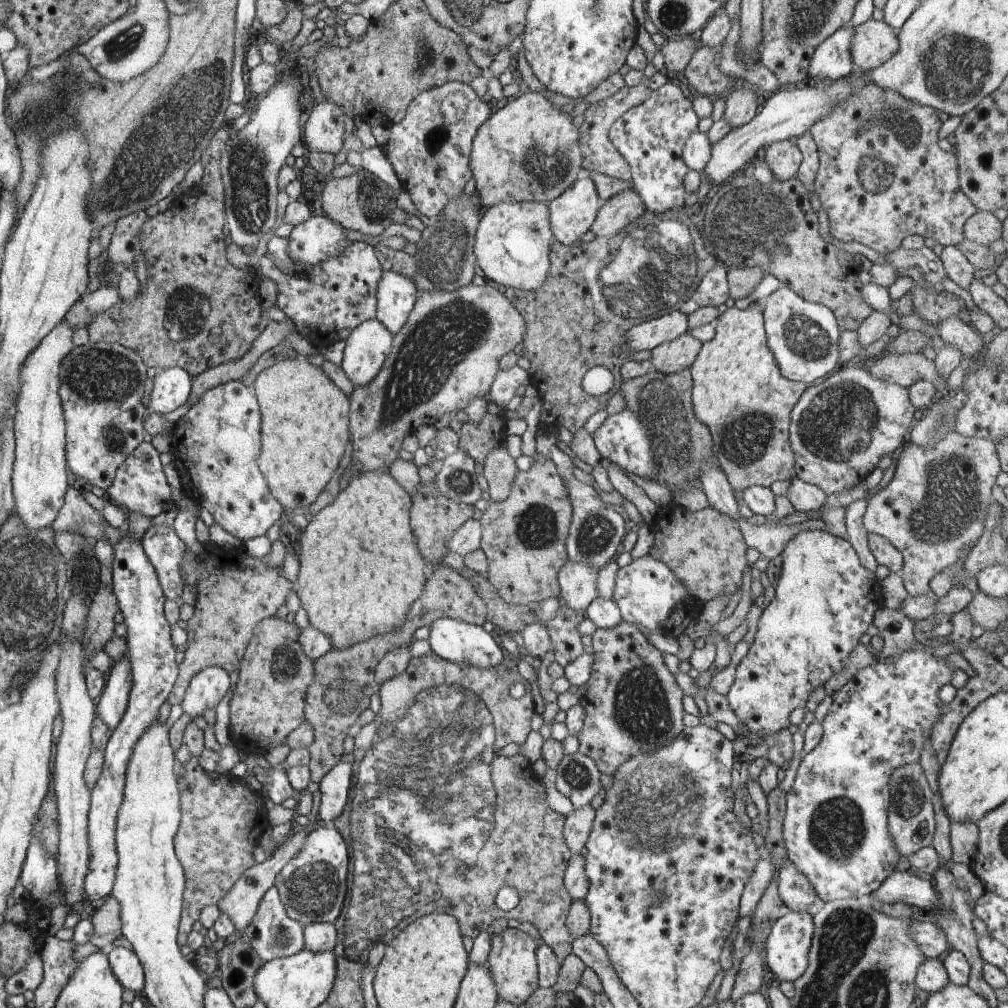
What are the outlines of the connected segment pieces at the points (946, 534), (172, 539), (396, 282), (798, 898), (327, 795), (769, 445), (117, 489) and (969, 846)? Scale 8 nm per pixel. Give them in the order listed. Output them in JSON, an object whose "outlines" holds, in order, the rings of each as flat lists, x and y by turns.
{"outlines":[[[947,429,936,444,922,448,908,441,900,449,894,478,886,488,868,500,862,524,866,534,878,534,887,539,903,557,900,575,909,595,926,594,930,580,944,568,952,567,960,556,970,555,984,531,984,518,988,515,988,504,993,501,992,487,1001,472,997,449,992,440,986,438,967,438]],[[162,524,148,528,141,543,148,560,155,566,166,599,176,601,182,597,180,560,186,550,183,540,173,528]],[[385,267,378,282,377,320,386,325,393,335,398,334,408,322,418,295,412,279]],[[788,859,777,873,778,894,785,910,806,910,816,902,817,893,808,878]],[[341,761,323,777,320,784,322,793,318,819,325,826,331,826,334,820,339,819,340,814,348,803,348,792,352,784,352,764]],[[740,303,728,308,715,322,716,335,704,343,698,358,689,369,693,379,691,402,696,419,704,424,713,439,712,450,734,490,744,491,752,486,770,487,776,481,796,478,794,452,789,442,791,413,808,386,787,380,770,352,765,332,764,305]],[[150,441,140,444,118,468,114,484,106,492,109,502,129,512,136,512,147,517,156,517,172,508,172,488,170,488,159,454]],[[950,822,950,844,952,863,969,865,976,855,979,842,979,829,974,822]]]}

